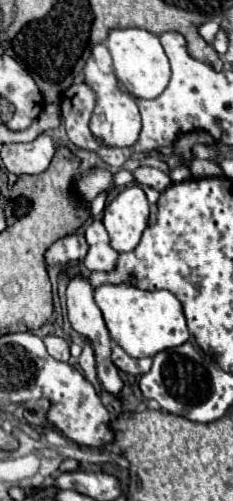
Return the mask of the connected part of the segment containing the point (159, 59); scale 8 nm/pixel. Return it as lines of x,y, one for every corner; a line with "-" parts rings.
125,28
125,30
111,30
109,38
105,40
105,46
109,48
113,56
115,76
125,86
125,90
135,98
157,98
169,84
171,70
169,60
163,52
163,46
159,38
147,30
139,28

